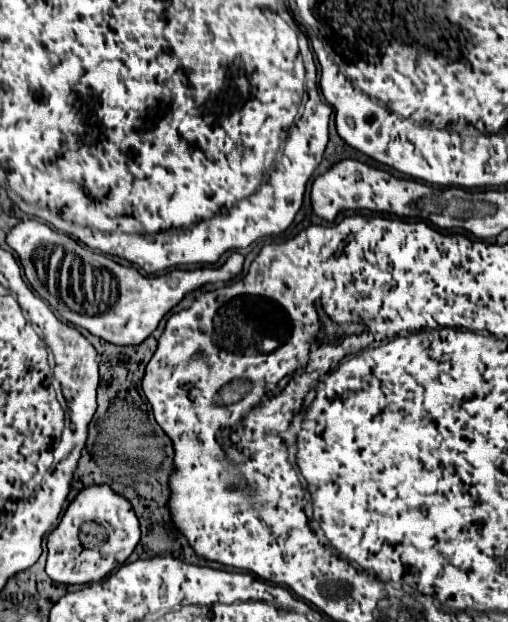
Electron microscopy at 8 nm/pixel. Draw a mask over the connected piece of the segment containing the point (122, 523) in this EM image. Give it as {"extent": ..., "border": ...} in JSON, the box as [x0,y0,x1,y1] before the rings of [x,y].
{"extent":[47,484,139,584],"border":[[[107,484],[87,486],[75,496],[57,528],[47,536],[47,574],[61,584],[99,582],[131,556],[139,538],[139,518],[131,502]]]}

